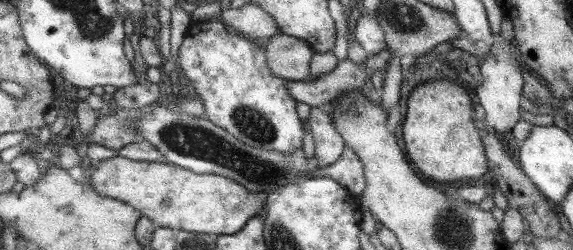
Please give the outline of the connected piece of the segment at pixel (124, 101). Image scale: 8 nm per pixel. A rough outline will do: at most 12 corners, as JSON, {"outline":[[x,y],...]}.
{"outline":[[140,34],[129,38],[135,81],[116,89],[112,103],[138,109],[156,102],[158,85],[144,78],[148,68],[139,50]]}

